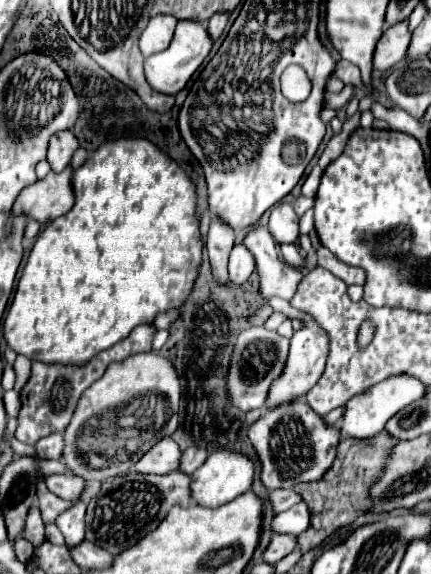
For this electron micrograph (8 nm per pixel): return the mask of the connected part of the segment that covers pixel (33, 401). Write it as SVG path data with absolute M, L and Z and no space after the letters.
M140 325L132 331L132 335L128 335L128 339L124 339L122 343L116 343L116 347L110 347L108 351L102 351L100 355L96 355L96 359L92 359L90 363L82 365L82 367L66 367L66 365L46 365L46 363L32 363L32 375L28 379L28 383L24 385L22 393L20 393L20 401L22 401L22 409L18 413L18 429L16 429L16 439L26 443L26 445L36 445L42 437L48 437L52 433L64 433L64 429L68 427L78 399L80 395L96 381L104 375L106 367L112 361L122 361L128 355L134 353L144 353L144 351L152 351L152 335L154 335L156 327L150 325Z

